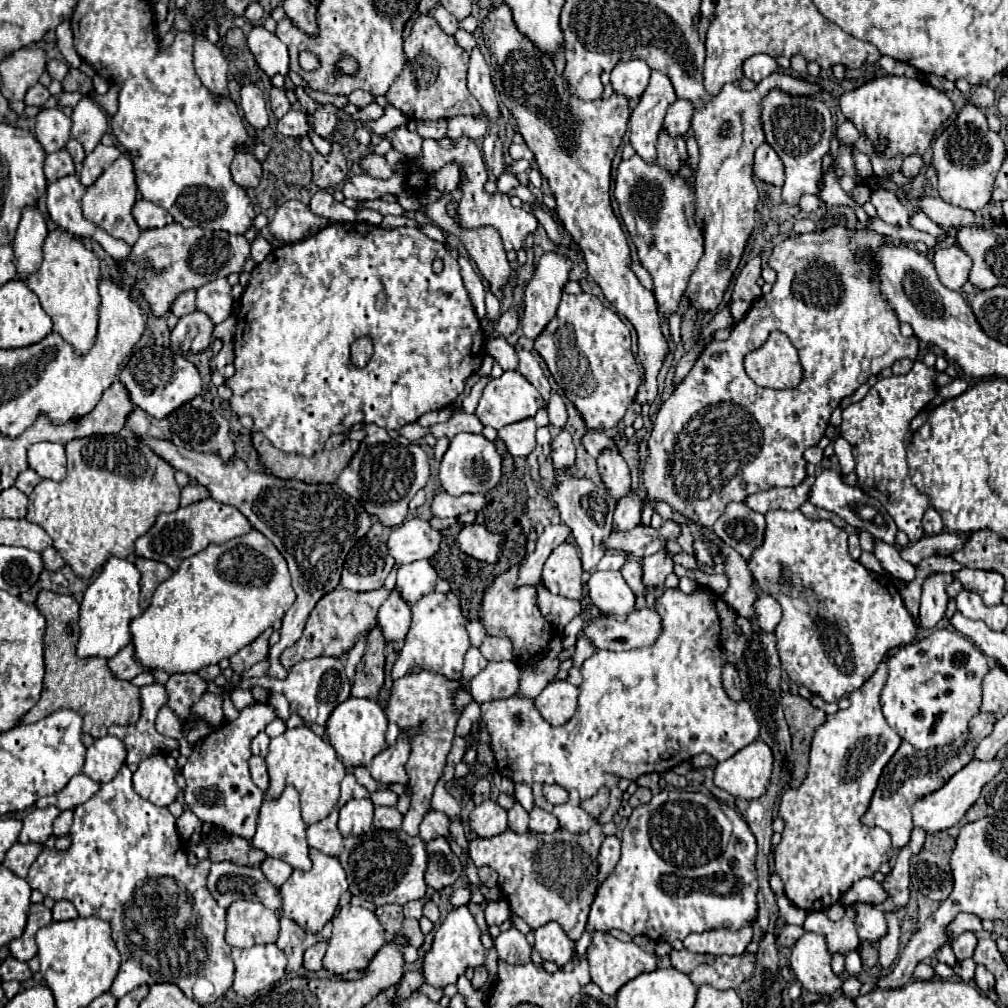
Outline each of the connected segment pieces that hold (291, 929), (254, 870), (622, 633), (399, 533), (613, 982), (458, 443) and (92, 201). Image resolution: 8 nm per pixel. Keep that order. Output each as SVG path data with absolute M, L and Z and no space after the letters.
M280 917L280 937L276 941L276 947L286 955L288 965L286 965L286 973L294 973L302 967L302 955L308 947L312 947L316 941L320 941L320 937L330 939L330 929L332 925L328 923L320 933L312 935L306 929L302 929L300 925L296 925L294 921Z
M230 861L212 863L206 885L216 903L224 909L238 899L258 901L272 911L280 909L278 887L270 885L258 867L242 867Z
M640 609L630 613L626 621L600 615L588 629L586 637L598 649L626 651L654 645L662 633L662 619L656 609Z
M410 519L396 527L388 541L388 553L396 559L398 565L406 565L418 559L430 559L440 545L440 533L430 527L428 521Z
M594 931L592 933L592 945L586 951L586 959L590 963L590 973L592 973L592 981L606 993L606 995L616 995L616 991L628 983L630 979L638 977L640 973L646 971L654 971L656 969L656 957L652 953L642 951L638 945L634 943L622 943L616 937L602 933L602 931Z
M458 433L440 463L440 483L446 493L462 495L462 493L488 493L494 489L502 475L502 457L496 451L496 445L488 441L482 433Z
M124 151L100 177L98 181L86 189L86 195L82 199L82 211L84 217L104 231L108 231L112 237L126 241L128 245L134 245L140 237L140 227L136 225L132 217L132 207L136 203L136 175L134 175L134 165L132 165L132 155Z

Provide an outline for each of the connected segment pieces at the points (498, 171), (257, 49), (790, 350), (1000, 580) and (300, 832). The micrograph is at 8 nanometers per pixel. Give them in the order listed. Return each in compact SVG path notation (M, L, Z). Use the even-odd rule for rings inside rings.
M490 133L484 137L484 145L482 145L482 151L484 151L484 159L486 159L486 165L490 169L490 173L494 177L500 177L504 173L504 157L502 157L502 143L500 143L500 137L496 133Z
M252 27L246 35L246 43L256 57L258 67L262 67L268 77L288 73L288 49L274 33L264 27Z
M772 331L762 347L748 353L744 369L758 385L770 389L796 387L802 377L798 351L782 331Z
M964 567L958 573L958 579L960 579L962 585L968 585L968 589L976 589L976 593L980 593L984 605L1002 603L1004 577L998 571L984 571L984 569Z
M292 785L286 787L286 791L282 793L280 799L264 801L264 805L260 809L260 821L258 821L258 829L256 829L256 835L252 839L252 845L256 845L256 849L264 851L268 857L286 861L292 869L302 869L302 871L310 869L312 863L308 857L306 825L304 825L302 815L300 815L298 791Z

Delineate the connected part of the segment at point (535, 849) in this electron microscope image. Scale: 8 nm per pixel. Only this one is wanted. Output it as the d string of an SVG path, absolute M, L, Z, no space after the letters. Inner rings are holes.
M594 823L592 829L582 835L572 835L566 829L558 829L550 835L530 831L518 835L508 829L496 837L472 839L470 857L476 865L488 865L498 871L498 889L502 897L532 929L556 921L572 941L578 941L598 891L596 853L604 837L600 823Z

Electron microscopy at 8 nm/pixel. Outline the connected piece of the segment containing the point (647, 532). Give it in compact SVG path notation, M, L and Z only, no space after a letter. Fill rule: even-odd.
M666 519L658 529L640 523L628 533L610 533L606 549L622 549L628 553L636 553L640 557L648 557L664 549L668 539L678 539L678 537L680 537L680 523L676 523L674 519Z

